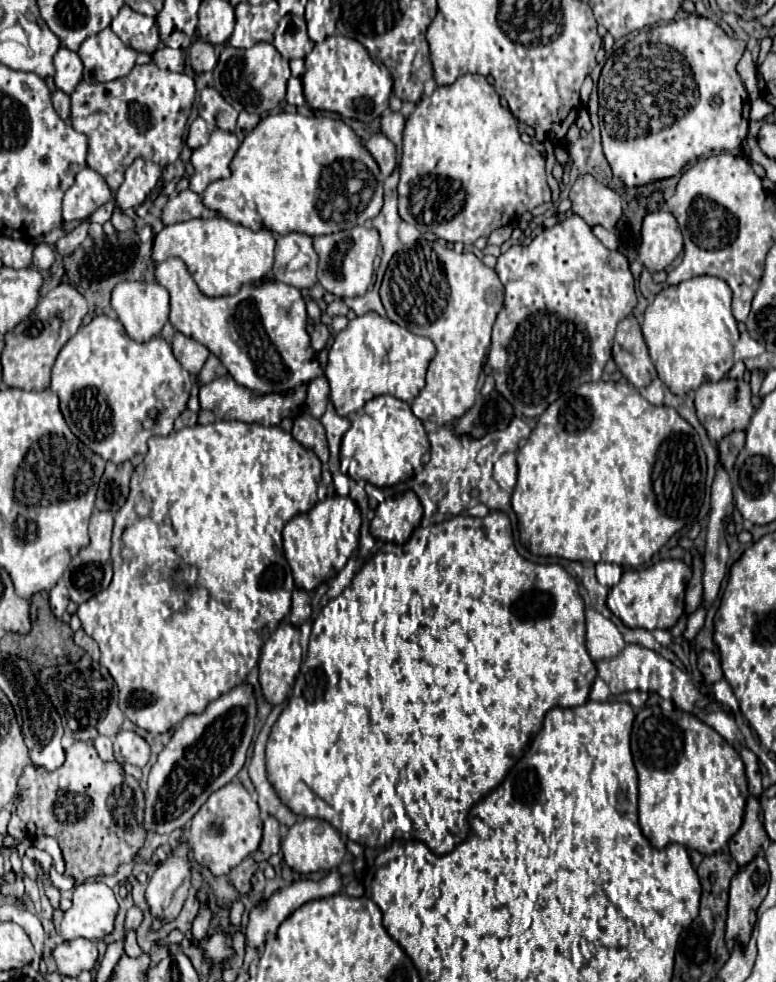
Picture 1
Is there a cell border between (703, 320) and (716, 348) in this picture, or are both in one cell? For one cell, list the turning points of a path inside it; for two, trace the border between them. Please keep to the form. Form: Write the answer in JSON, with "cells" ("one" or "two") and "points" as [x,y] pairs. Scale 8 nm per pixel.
{"cells":"one","points":[[699,328]]}

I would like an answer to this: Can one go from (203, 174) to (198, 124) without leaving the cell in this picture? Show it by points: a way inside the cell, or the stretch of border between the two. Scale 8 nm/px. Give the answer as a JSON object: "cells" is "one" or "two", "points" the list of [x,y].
{"cells":"two","points":[[193,150],[198,149],[198,147],[203,147],[204,145],[206,145],[206,143],[208,143],[212,129]]}

